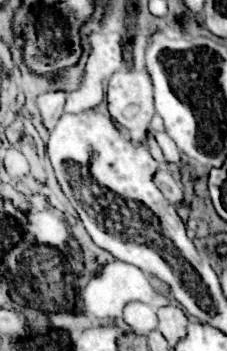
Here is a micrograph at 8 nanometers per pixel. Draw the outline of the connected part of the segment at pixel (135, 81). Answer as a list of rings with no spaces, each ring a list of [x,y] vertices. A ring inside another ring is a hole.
[[[128,69],[128,71],[116,71],[108,81],[108,111],[110,117],[128,131],[128,137],[132,141],[146,143],[146,137],[150,133],[150,119],[154,117],[154,101],[152,101],[152,81],[146,69]]]

